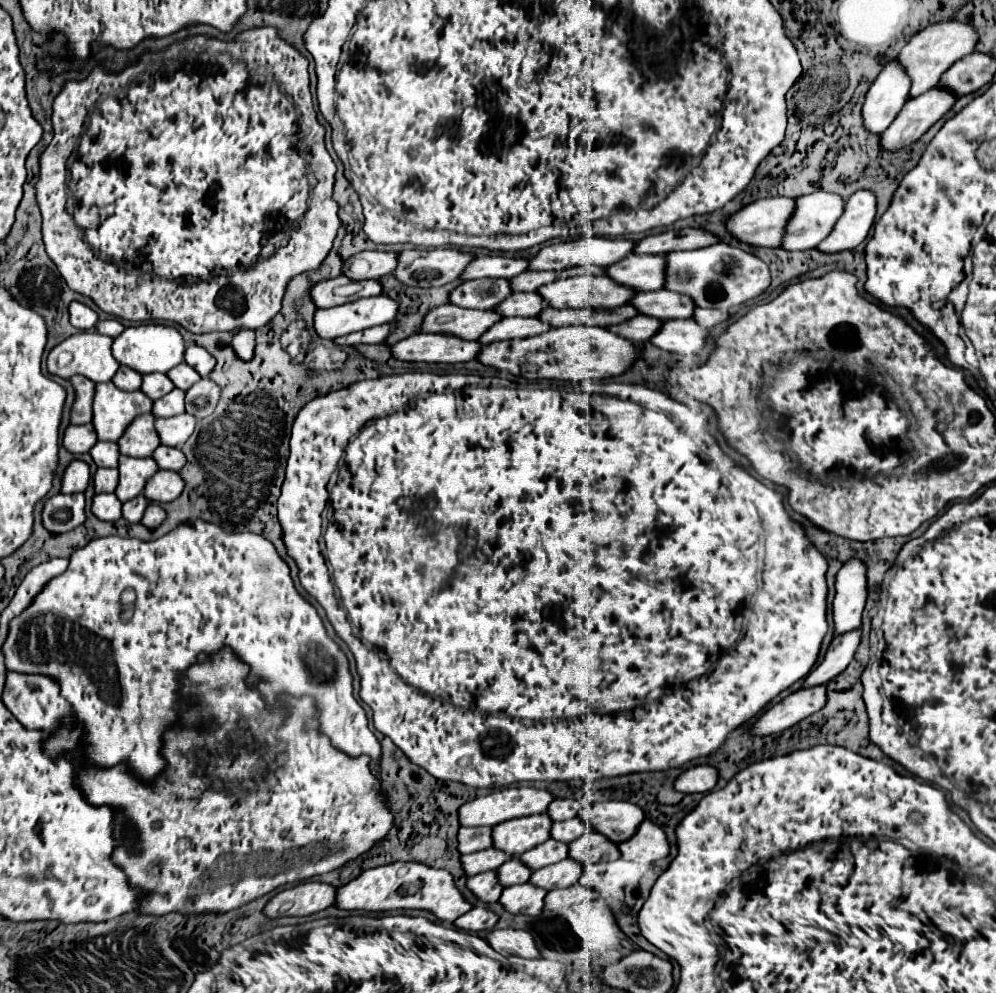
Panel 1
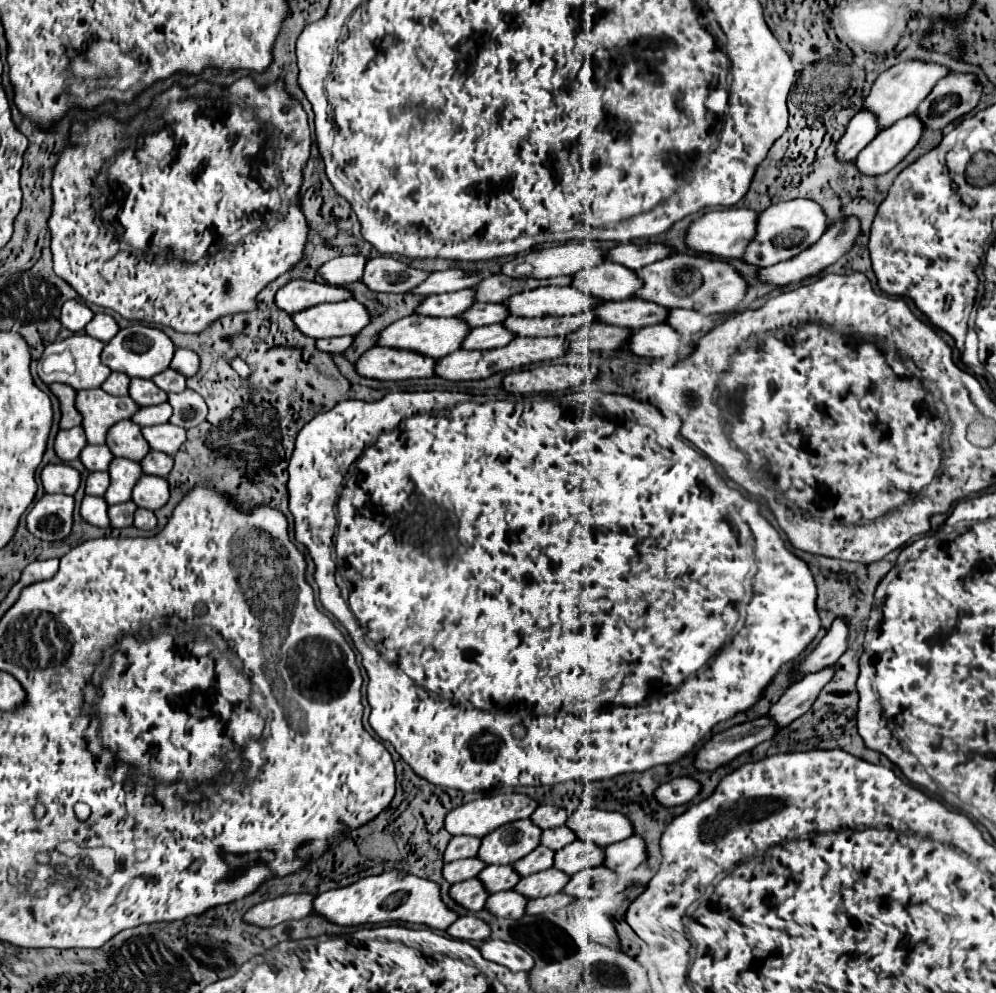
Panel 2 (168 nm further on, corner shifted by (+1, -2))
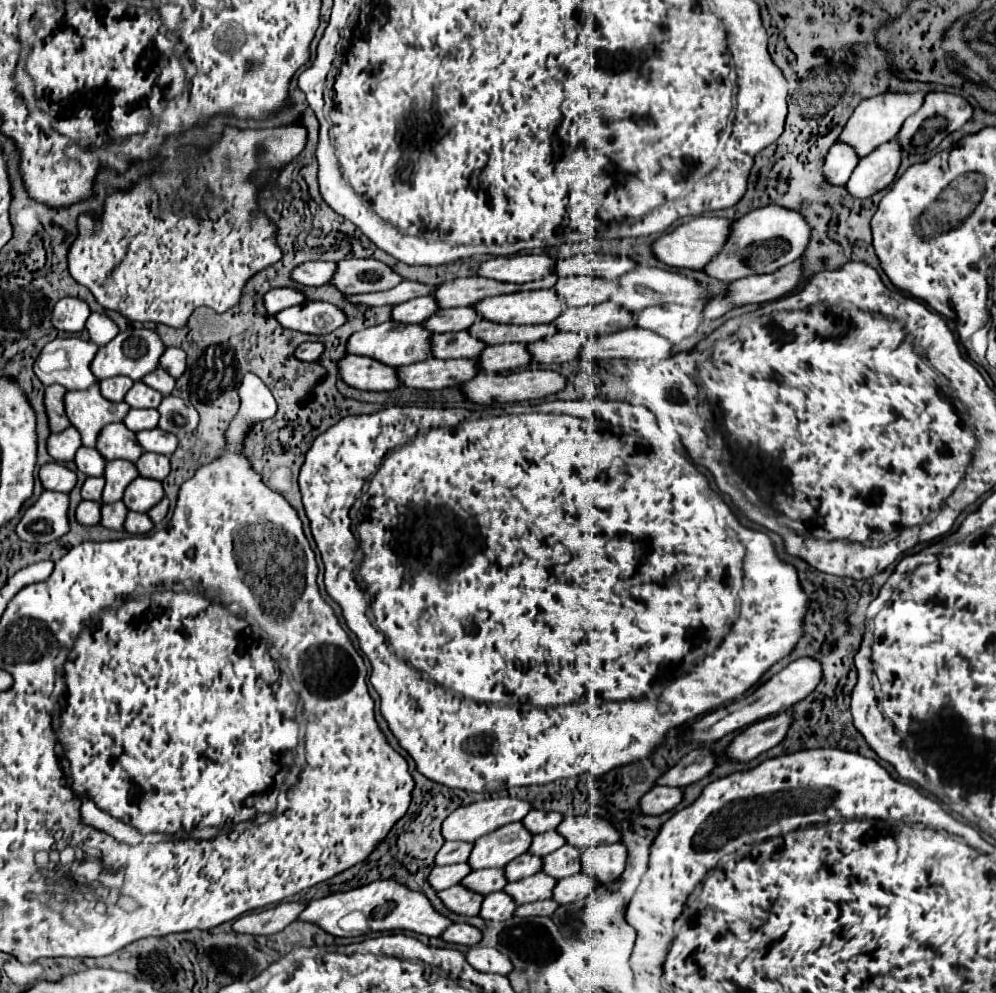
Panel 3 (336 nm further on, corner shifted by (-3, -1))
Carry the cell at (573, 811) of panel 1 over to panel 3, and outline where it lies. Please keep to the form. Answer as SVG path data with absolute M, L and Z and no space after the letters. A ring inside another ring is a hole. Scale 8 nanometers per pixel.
M530 810L530 814L526 814L526 818L522 820L522 824L530 834L556 830L560 822L562 822L562 816L558 812L542 812L542 810Z

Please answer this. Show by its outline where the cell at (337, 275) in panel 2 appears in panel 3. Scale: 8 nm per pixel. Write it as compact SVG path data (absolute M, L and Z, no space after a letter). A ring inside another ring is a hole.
M304 262L292 270L292 282L302 286L322 286L334 274L334 262Z

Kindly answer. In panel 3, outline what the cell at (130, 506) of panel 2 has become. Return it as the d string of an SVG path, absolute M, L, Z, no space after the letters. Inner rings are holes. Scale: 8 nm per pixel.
M114 502L114 504L102 504L102 518L100 524L112 530L122 530L122 522L126 518L128 508L122 502Z

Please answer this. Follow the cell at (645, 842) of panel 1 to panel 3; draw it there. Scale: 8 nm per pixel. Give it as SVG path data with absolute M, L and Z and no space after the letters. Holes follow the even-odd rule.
M618 844L592 846L582 852L582 872L594 876L600 884L616 880L626 866L626 848Z

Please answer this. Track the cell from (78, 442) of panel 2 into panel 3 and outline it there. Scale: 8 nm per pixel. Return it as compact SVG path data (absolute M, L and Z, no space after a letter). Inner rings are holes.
M74 426L66 428L64 432L58 432L58 434L52 434L48 438L48 454L56 460L56 462L68 462L68 460L74 460L74 454L76 450L80 448L80 434Z

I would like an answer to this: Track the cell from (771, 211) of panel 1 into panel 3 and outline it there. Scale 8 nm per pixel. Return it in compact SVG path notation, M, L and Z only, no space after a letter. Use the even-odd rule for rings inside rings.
M700 216L694 218L682 226L678 226L676 230L662 234L660 238L656 238L652 242L652 254L656 260L660 260L662 264L670 266L670 268L690 268L690 270L700 270L704 268L710 258L714 254L718 254L722 250L722 246L728 240L730 234L730 222L728 218L708 218L708 216Z

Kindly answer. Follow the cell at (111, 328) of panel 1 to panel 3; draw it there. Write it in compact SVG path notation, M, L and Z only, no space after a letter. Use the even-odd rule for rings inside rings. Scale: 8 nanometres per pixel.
M96 312L90 314L86 330L90 334L90 340L98 346L106 346L118 334L118 326L106 314L96 314Z

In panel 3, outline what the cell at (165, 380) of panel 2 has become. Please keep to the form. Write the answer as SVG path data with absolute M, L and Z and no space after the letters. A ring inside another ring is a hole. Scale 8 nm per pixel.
M162 368L146 374L146 378L142 378L142 382L144 382L146 386L162 392L164 396L168 396L168 394L174 390L174 386L176 386L176 380L174 380L170 374L166 374Z

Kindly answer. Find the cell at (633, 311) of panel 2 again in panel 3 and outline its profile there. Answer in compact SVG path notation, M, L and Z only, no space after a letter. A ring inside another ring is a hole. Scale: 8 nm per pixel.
M602 302L594 306L582 306L582 308L566 308L556 322L558 332L576 332L582 334L612 334L624 328L634 326L634 318L628 310L612 304L612 302Z

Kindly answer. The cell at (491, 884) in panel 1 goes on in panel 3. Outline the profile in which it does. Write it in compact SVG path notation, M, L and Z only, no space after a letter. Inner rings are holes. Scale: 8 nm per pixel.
M460 884L438 892L438 898L444 902L444 906L448 910L452 910L454 914L462 914L462 916L478 916L480 904L484 900L480 894L468 890Z

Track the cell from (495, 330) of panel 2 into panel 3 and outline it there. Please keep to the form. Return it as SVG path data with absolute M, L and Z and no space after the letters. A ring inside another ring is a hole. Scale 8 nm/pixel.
M466 330L462 332L446 332L430 338L430 356L448 360L448 358L476 358L486 346L470 336Z

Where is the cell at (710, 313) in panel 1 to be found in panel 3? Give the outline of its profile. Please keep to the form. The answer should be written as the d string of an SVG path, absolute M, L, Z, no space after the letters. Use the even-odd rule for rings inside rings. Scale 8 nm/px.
M678 304L648 306L632 314L634 314L634 326L644 330L654 330L656 334L668 338L674 344L682 342L684 338L692 338L700 326L698 312L694 310L690 314Z

